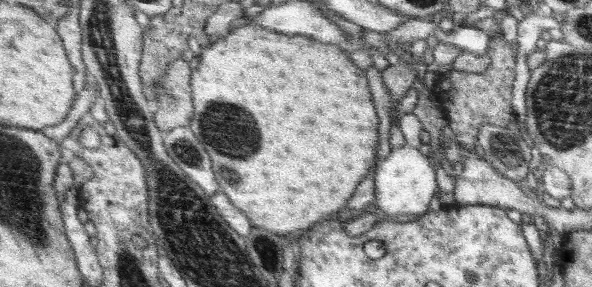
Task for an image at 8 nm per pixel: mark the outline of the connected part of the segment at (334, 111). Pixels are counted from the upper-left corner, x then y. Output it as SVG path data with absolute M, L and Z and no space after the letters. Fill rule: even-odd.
M245 24L229 30L224 38L215 37L208 48L201 50L198 56L200 58L198 67L191 71L192 100L196 102L194 106L196 114L193 114L189 127L210 156L216 182L220 184L220 191L224 190L223 194L230 198L230 202L236 208L240 208L250 218L252 224L262 226L274 234L292 234L292 236L297 235L298 230L306 231L312 224L318 223L318 218L324 220L326 216L330 218L344 210L350 196L353 196L358 188L360 180L368 174L370 168L376 166L378 116L372 106L372 96L364 70L356 68L338 44L316 42L312 37L306 38L304 35L286 36L254 24Z

